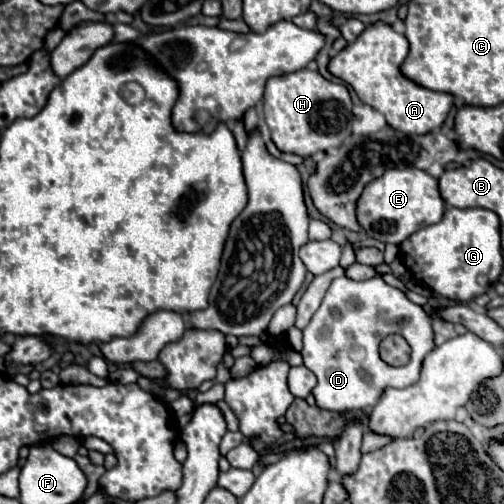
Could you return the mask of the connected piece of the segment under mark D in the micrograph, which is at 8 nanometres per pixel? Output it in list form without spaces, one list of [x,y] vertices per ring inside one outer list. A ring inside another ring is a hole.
[[[346,276],[332,280],[320,308],[312,316],[310,324],[304,328],[304,348],[302,348],[302,358],[304,366],[314,372],[318,378],[316,388],[312,390],[316,398],[316,406],[332,412],[342,412],[342,410],[366,410],[372,408],[384,388],[406,388],[414,384],[420,376],[420,366],[424,356],[434,348],[434,332],[432,332],[432,320],[430,316],[422,310],[422,306],[410,302],[402,290],[388,286],[380,276],[374,276],[370,280],[354,282]],[[388,334],[402,334],[408,344],[412,346],[412,358],[406,366],[402,368],[392,368],[384,364],[378,356],[378,344],[384,336]]]

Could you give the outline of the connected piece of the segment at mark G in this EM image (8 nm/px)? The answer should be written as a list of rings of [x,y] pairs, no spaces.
[[[446,208],[442,220],[424,226],[400,244],[400,254],[408,272],[432,292],[452,302],[472,302],[502,274],[500,220],[484,208]]]

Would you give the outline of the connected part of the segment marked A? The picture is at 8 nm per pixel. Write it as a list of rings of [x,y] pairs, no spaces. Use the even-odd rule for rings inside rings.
[[[374,22],[366,26],[366,30],[356,38],[356,42],[348,44],[328,62],[330,74],[344,80],[354,88],[358,98],[384,114],[386,122],[394,126],[394,130],[402,130],[406,134],[426,134],[434,128],[440,128],[446,120],[454,98],[444,92],[434,92],[414,84],[404,78],[400,72],[400,64],[408,56],[408,40],[404,34],[398,34],[386,22]]]

